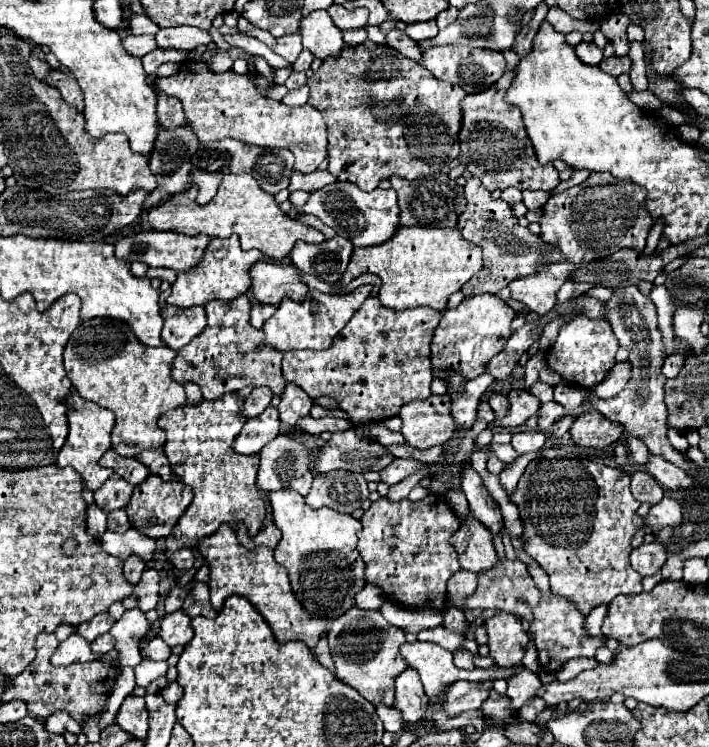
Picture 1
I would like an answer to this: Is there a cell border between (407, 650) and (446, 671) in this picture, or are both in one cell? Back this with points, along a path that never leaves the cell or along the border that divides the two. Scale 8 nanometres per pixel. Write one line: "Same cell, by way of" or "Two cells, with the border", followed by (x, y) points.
Same cell, by way of (435, 670)

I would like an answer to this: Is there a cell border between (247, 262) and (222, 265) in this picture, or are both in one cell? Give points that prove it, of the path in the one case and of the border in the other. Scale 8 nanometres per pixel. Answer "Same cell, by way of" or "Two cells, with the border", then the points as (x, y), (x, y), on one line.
Same cell, by way of (234, 268)

